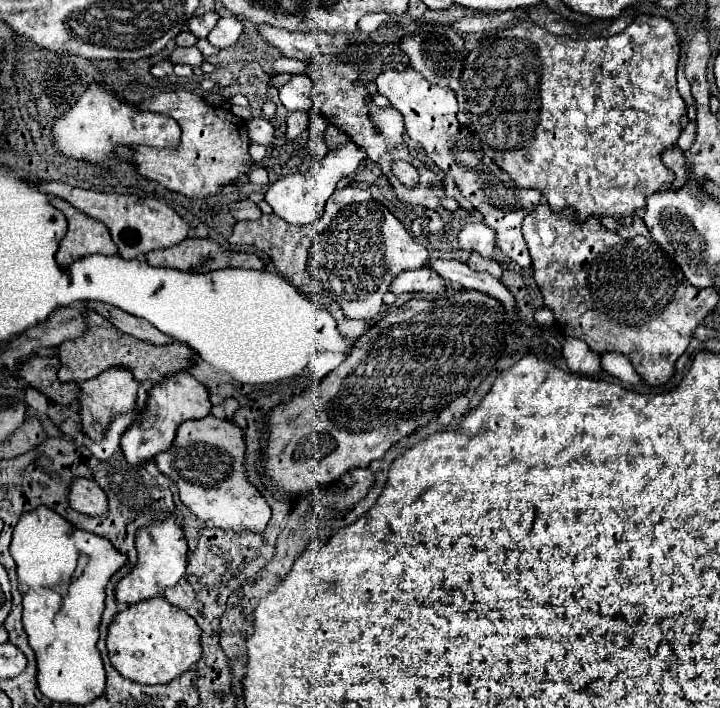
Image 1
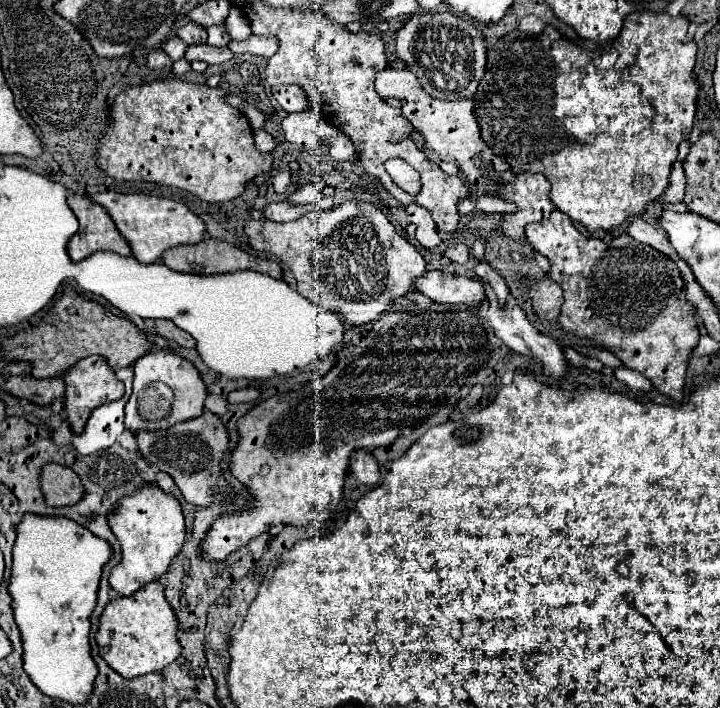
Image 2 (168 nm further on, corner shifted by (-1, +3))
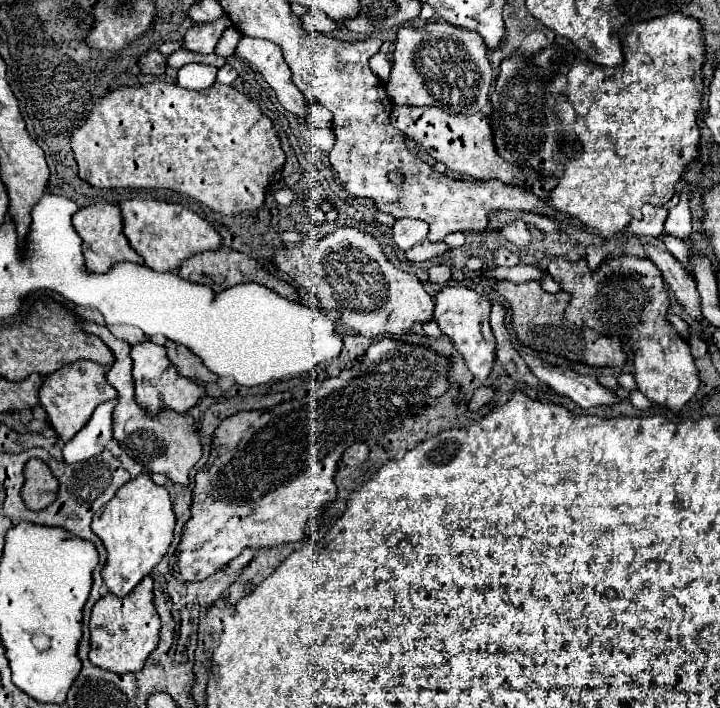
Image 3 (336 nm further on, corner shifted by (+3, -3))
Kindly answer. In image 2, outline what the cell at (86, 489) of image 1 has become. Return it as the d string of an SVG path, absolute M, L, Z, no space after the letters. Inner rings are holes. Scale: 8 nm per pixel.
M48 463L42 469L42 493L46 497L46 503L54 507L66 507L76 505L82 499L82 481L80 477L58 463Z

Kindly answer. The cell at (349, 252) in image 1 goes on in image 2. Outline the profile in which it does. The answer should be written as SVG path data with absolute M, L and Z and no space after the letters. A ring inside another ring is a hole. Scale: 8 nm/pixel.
M348 199L332 211L312 211L290 223L276 223L270 219L250 219L244 227L252 249L272 253L280 257L292 271L298 293L308 297L312 303L338 311L350 325L366 325L380 317L380 313L390 311L392 301L408 291L414 291L414 277L426 271L426 261L422 253L406 237L398 235L394 225L386 215L368 201Z

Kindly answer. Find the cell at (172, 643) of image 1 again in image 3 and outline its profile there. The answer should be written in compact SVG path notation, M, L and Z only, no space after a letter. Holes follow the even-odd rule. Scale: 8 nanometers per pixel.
M146 575L126 597L108 593L96 601L90 617L90 661L114 673L138 673L146 657L156 649L160 619L152 603L152 577Z

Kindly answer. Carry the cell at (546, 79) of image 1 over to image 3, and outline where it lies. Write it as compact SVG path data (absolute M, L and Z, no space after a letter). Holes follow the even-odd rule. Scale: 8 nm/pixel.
M670 13L660 19L650 19L650 21L640 21L640 23L630 23L622 27L622 49L624 49L624 63L620 67L602 67L592 61L582 61L580 57L566 53L562 49L542 49L540 53L532 57L524 57L522 53L514 53L510 59L502 61L500 65L500 75L496 79L496 85L492 87L492 129L494 129L494 143L498 153L514 165L532 165L536 171L542 175L552 175L558 179L558 185L550 191L550 205L558 211L564 211L572 215L576 221L586 225L588 231L594 231L596 235L610 239L616 233L620 233L632 219L640 219L640 207L644 203L652 205L664 205L672 199L674 195L674 185L682 177L682 173L688 169L690 163L698 159L698 143L700 143L700 131L696 123L698 109L702 107L702 65L704 65L704 39L702 39L702 25L694 17L686 17L682 13Z

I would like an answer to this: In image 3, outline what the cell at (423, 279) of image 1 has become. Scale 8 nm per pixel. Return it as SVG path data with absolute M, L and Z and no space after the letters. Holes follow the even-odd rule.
M446 285L436 297L436 309L434 319L444 335L448 335L456 347L456 351L464 357L470 373L484 381L488 379L494 359L496 359L496 341L490 329L490 301L484 295L478 295L476 291L468 287L456 287Z

